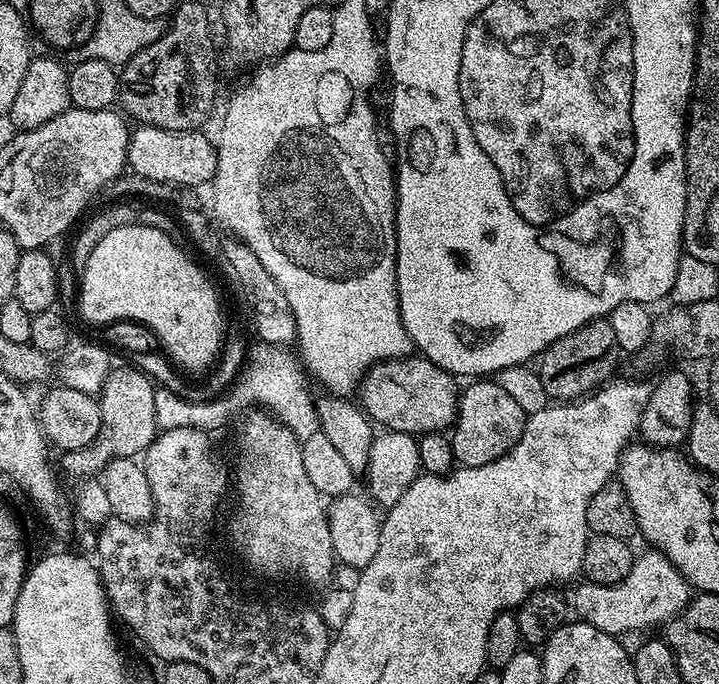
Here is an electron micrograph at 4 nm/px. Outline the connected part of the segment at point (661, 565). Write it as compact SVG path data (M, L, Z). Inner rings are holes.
M647 551L633 559L630 574L614 585L583 581L584 584L575 590L572 600L570 596L573 615L615 636L623 636L626 632L642 630L662 622L666 624L681 615L692 598L688 581L660 552Z

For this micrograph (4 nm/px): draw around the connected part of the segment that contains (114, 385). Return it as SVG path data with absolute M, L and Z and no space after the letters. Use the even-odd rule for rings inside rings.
M135 366L128 368L113 367L109 372L102 390L98 393L100 405L100 433L93 444L79 448L73 452L64 452L60 464L68 476L80 478L99 477L114 459L139 457L147 452L152 441L158 435L156 415L154 414L156 388L152 380Z

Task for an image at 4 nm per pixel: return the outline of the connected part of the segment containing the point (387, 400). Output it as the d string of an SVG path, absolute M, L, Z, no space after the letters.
M409 354L401 356L398 360L386 360L373 364L358 385L358 397L360 396L358 404L373 425L390 432L405 432L419 438L429 432L443 433L455 424L461 394L461 389L456 388L456 384L458 384L457 377L434 366L434 362L430 362L419 354Z

